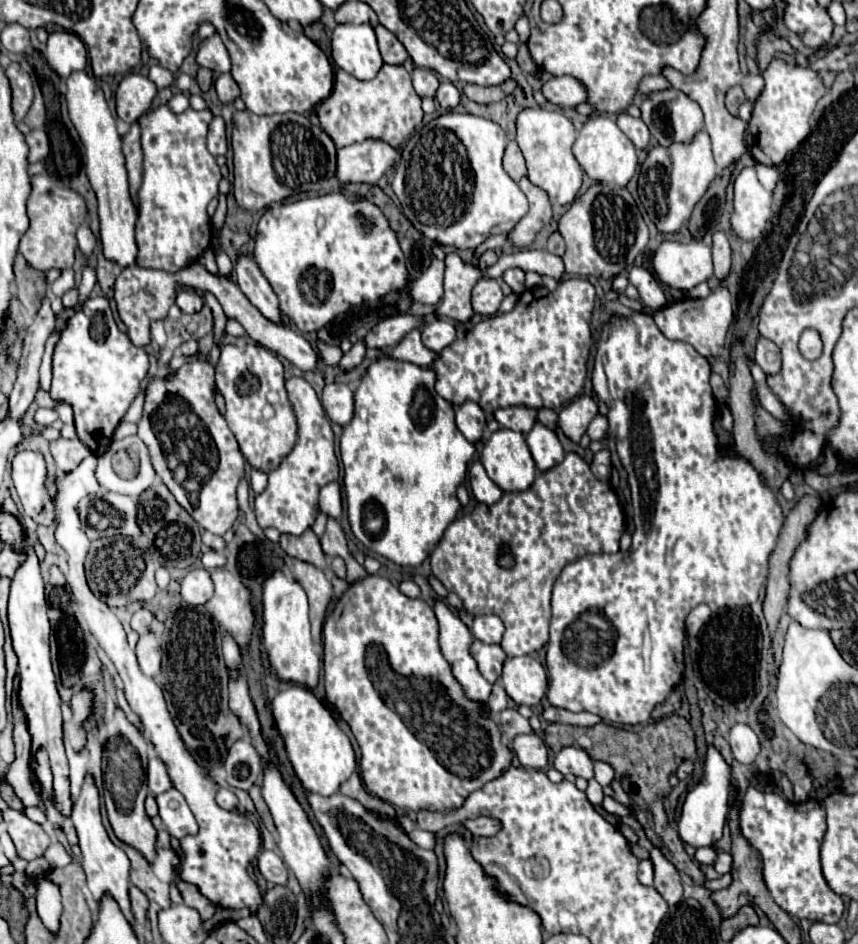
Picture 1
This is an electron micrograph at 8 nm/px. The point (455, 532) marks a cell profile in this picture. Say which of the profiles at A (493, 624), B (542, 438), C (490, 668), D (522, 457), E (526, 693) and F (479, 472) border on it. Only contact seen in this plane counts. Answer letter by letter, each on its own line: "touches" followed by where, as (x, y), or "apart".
A: touches (500, 619)
B: touches (554, 466)
C: touches (503, 650)
D: touches (526, 488)
E: touches (521, 655)
F: touches (491, 503)

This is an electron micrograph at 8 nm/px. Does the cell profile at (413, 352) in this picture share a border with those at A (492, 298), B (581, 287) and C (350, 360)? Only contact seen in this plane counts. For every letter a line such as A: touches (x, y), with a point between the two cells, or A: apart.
A: apart
B: touches (433, 359)
C: apart

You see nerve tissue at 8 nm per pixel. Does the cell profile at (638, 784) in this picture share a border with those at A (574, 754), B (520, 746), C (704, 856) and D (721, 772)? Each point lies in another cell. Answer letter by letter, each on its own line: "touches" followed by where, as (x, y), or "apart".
A: touches (577, 746)
B: touches (544, 742)
C: touches (693, 859)
D: touches (680, 838)

